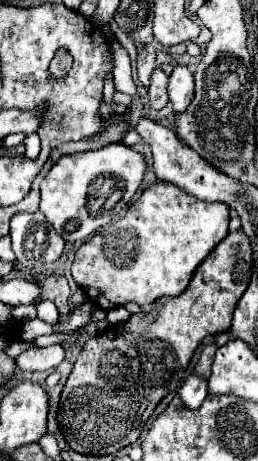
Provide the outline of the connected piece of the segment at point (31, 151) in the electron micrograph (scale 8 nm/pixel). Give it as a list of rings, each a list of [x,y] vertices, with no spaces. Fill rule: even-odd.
[[[37,133],[27,135],[24,142],[25,156],[29,159],[36,159],[41,150],[41,141]]]

